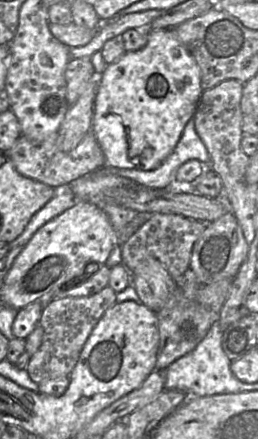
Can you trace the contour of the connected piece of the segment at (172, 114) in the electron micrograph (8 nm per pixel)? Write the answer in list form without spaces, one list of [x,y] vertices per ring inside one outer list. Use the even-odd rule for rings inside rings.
[[[147,29],[147,43],[145,47],[138,51],[125,52],[117,61],[107,64],[97,86],[94,97],[92,133],[95,135],[105,155],[105,166],[137,170],[153,170],[160,166],[176,147],[187,122],[193,118],[202,92],[200,69],[189,51],[177,39],[175,33],[171,29]]]

